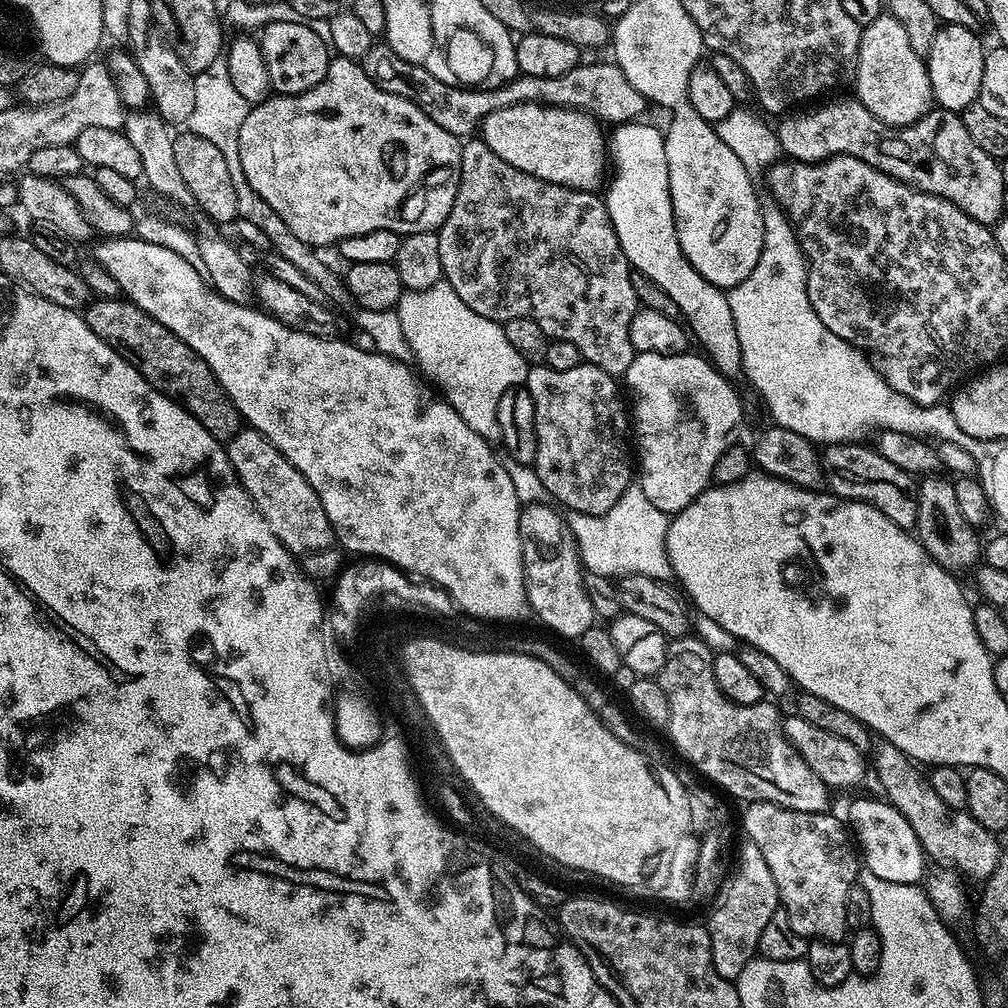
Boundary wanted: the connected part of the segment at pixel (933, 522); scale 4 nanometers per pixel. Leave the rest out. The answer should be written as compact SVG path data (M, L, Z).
M925 477L918 486L919 522L916 527L917 537L924 549L936 564L953 574L971 571L982 558L982 540L979 540L977 529L972 528L958 507L953 483L938 478Z

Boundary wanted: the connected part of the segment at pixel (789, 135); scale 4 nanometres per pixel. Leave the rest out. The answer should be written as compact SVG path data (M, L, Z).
M849 98L849 100L836 100L833 104L824 104L813 112L802 113L801 116L792 117L792 114L788 114L781 120L784 121L778 125L780 151L785 157L793 156L793 161L801 164L818 164L829 160L831 156L858 158L895 180L911 184L921 192L928 192L931 196L937 196L958 206L958 210L962 210L979 224L995 225L996 221L1005 215L1006 181L1002 178L999 163L990 158L986 150L980 149L974 143L974 138L970 138L963 119L955 112L947 112L945 108L936 106L910 126L890 128L878 118L874 118L874 114L870 114L870 110L866 110L866 106L862 106L859 100Z

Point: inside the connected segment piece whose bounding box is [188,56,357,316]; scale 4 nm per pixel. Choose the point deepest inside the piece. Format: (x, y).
(219, 111)

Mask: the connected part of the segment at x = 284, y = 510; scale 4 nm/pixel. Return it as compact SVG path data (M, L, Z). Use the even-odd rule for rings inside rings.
M251 426L241 427L226 447L240 484L289 552L307 554L333 547L332 523L326 518L326 510L322 510L318 494L314 494L314 486L261 432Z

